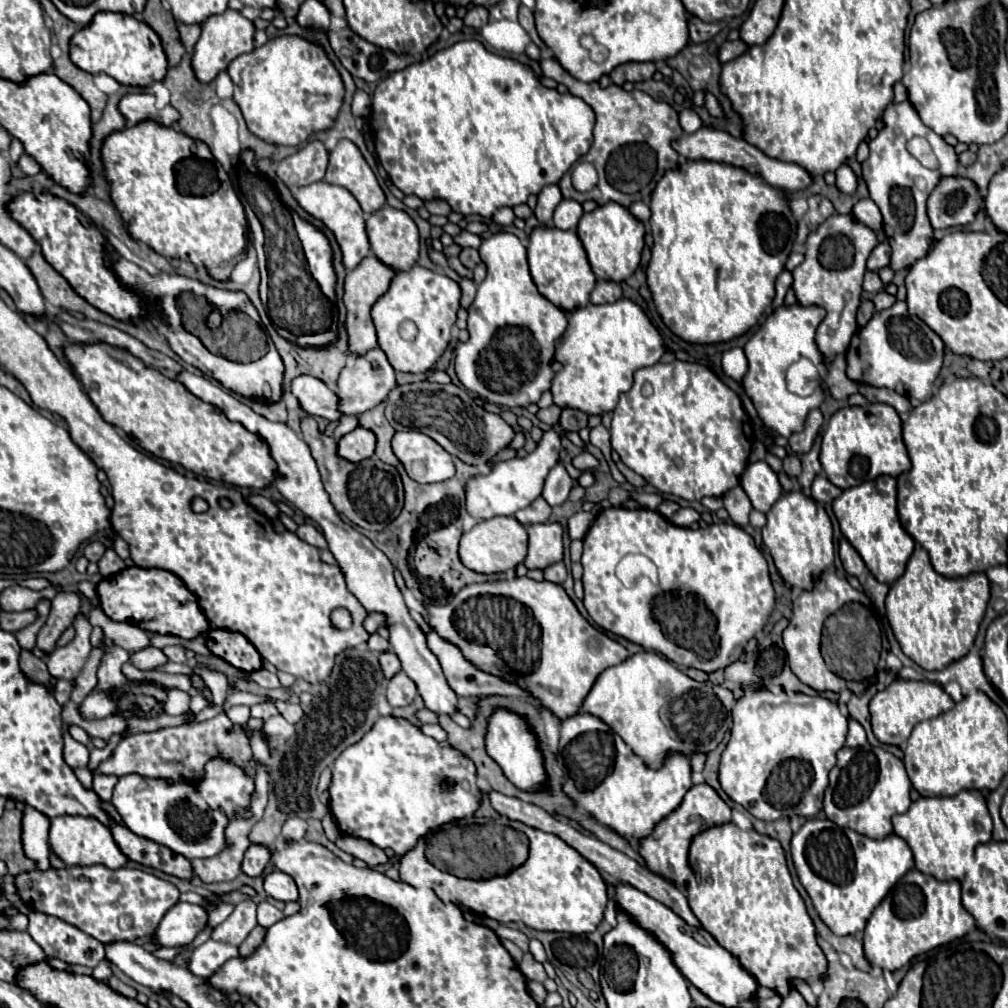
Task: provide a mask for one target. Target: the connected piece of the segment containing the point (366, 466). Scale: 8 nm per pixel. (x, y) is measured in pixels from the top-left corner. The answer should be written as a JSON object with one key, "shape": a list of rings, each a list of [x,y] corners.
{"shape":[[[304,416],[300,426],[302,426],[304,440],[310,446],[314,460],[318,462],[324,490],[328,492],[330,502],[338,514],[344,514],[350,522],[354,522],[356,526],[360,526],[364,530],[376,530],[376,532],[384,530],[392,520],[398,518],[398,514],[404,506],[404,490],[402,490],[400,474],[394,466],[384,464],[376,456],[356,462],[356,464],[348,462],[336,454],[334,438],[320,434],[314,418]]]}

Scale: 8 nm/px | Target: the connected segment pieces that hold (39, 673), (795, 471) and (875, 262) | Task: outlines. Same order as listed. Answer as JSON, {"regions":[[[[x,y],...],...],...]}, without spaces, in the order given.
{"regions":[[[[22,650],[20,654],[20,670],[24,670],[24,676],[30,680],[30,682],[36,682],[36,684],[48,684],[50,676],[46,672],[46,666],[40,658],[36,658],[32,652],[28,650]]],[[[786,456],[784,458],[784,472],[788,476],[796,478],[796,476],[800,476],[800,470],[802,470],[802,466],[800,466],[800,458],[798,456]]],[[[880,242],[880,244],[872,250],[872,254],[870,254],[870,258],[868,258],[868,270],[878,272],[878,270],[882,270],[882,268],[886,268],[886,266],[890,266],[890,246],[888,246],[886,242]]]]}

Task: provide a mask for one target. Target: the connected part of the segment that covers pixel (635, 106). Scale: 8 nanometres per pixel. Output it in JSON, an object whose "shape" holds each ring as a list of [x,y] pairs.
{"shape":[[[554,58],[540,60],[540,66],[542,66],[544,76],[554,78],[558,84],[564,84],[570,94],[582,98],[596,114],[594,142],[590,146],[590,152],[584,156],[584,160],[596,166],[600,180],[594,190],[578,192],[574,190],[570,182],[570,172],[568,172],[562,176],[558,184],[562,190],[562,196],[572,198],[580,204],[586,200],[596,200],[598,204],[618,202],[622,206],[630,206],[636,200],[650,200],[650,194],[656,182],[662,178],[662,174],[678,166],[678,154],[672,148],[672,140],[682,134],[676,110],[666,102],[656,102],[654,98],[650,98],[648,94],[640,90],[626,92],[624,88],[614,86],[614,84],[602,90],[596,82],[592,84],[578,82]]]}

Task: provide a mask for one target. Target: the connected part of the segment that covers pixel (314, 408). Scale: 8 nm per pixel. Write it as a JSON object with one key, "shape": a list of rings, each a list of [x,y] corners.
{"shape":[[[298,376],[292,382],[292,394],[298,398],[304,412],[310,416],[322,416],[330,422],[342,418],[338,408],[338,394],[332,392],[322,380],[312,376]]]}

